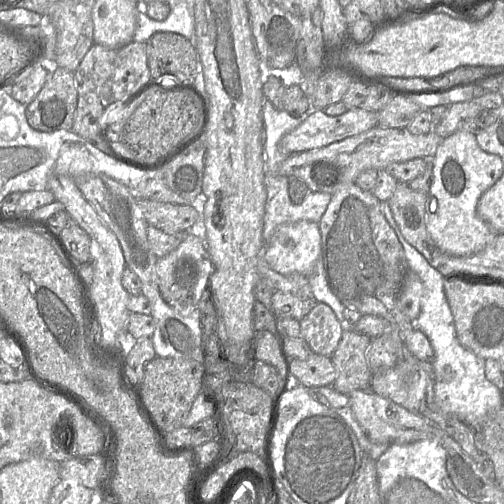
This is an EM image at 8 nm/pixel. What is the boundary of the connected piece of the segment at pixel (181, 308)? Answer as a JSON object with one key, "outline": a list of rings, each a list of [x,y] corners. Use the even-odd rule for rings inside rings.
{"outline":[[[186,232],[180,245],[156,262],[158,285],[163,299],[181,315],[189,315],[198,305],[203,291],[209,286],[213,264],[202,237]]]}

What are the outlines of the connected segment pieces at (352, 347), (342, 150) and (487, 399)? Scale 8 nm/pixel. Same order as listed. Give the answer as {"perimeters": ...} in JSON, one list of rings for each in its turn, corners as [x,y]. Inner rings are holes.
{"perimeters":[[[[344,330],[330,359],[336,369],[332,387],[348,395],[355,390],[370,390],[372,372],[366,361],[371,338],[355,330]]],[[[375,126],[364,133],[330,145],[288,155],[278,167],[278,174],[302,180],[313,192],[332,195],[345,185],[355,183],[363,171],[385,170],[391,163],[406,162],[415,158],[432,159],[442,140],[434,130],[427,134],[414,135],[407,128]]],[[[381,202],[381,210],[403,247],[407,270],[415,272],[423,283],[420,313],[413,323],[413,329],[424,333],[434,350],[431,365],[435,380],[435,402],[445,414],[454,415],[474,430],[479,430],[486,417],[501,407],[498,387],[485,376],[485,360],[466,349],[456,336],[453,316],[444,293],[445,277],[404,238],[387,202]]]]}

